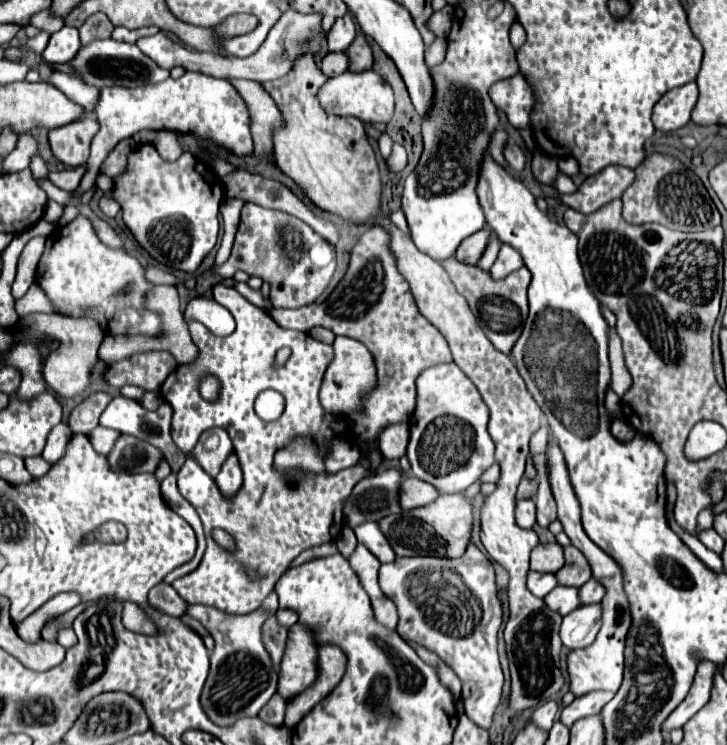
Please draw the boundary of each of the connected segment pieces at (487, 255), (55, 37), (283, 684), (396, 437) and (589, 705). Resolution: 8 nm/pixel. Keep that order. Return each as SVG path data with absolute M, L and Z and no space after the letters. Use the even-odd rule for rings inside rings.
M492 234L492 240L490 240L490 244L488 244L488 248L484 250L484 256L480 258L480 262L478 262L478 266L480 268L484 268L484 270L488 270L488 268L492 268L492 264L496 262L496 256L498 256L498 250L500 250L500 240Z
M64 26L62 30L58 30L50 36L50 42L48 42L46 50L42 52L42 58L48 64L64 64L72 56L76 56L80 46L82 44L78 38L78 30L72 26Z
M294 624L288 632L286 652L280 664L280 678L278 678L278 694L290 700L290 696L298 696L314 684L318 678L318 664L316 664L318 642L314 640L314 632L304 624Z
M388 424L378 436L378 446L384 458L396 460L406 454L406 444L408 444L408 424Z
M588 692L580 698L576 698L570 706L566 706L562 710L562 716L560 716L560 722L566 724L566 726L572 726L576 720L580 718L586 718L586 716L594 716L602 710L604 704L608 704L612 700L612 692Z

